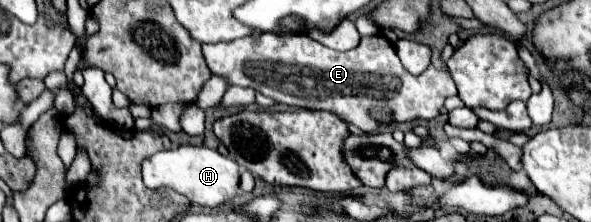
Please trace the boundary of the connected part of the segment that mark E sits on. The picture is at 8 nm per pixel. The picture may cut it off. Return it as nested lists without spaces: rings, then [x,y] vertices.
[[[262,34],[258,38],[246,36],[238,38],[234,42],[218,42],[218,44],[202,44],[202,52],[206,58],[208,68],[222,76],[230,86],[250,86],[264,96],[272,98],[278,104],[286,104],[292,108],[308,108],[308,110],[328,110],[336,114],[338,118],[362,128],[364,132],[376,132],[378,124],[366,114],[372,106],[388,106],[394,112],[394,118],[400,122],[412,122],[418,118],[432,120],[440,114],[440,108],[444,106],[444,100],[448,96],[456,94],[454,80],[448,72],[436,70],[434,66],[428,66],[420,76],[410,74],[404,70],[402,62],[398,60],[398,54],[388,38],[380,36],[364,36],[360,38],[360,44],[348,52],[332,50],[310,36],[274,36],[274,34]]]

